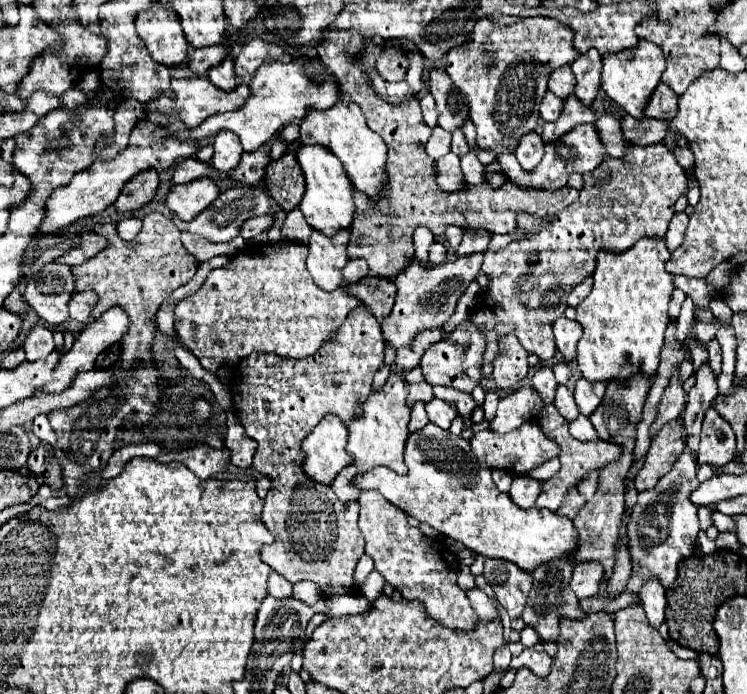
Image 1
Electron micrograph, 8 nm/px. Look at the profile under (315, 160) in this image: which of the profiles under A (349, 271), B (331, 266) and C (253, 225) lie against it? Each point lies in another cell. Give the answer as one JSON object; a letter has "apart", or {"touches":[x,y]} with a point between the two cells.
{"A":"apart","B":{"touches":[327,235]},"C":"apart"}

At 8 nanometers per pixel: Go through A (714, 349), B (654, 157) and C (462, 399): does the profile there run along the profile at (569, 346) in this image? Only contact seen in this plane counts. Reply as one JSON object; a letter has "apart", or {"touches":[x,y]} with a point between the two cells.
{"A":"apart","B":{"touches":[553,331]},"C":"apart"}

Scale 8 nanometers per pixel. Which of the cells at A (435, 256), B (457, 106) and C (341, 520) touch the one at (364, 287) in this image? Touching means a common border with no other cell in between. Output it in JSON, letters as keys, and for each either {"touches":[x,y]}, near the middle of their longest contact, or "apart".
{"A":"apart","B":"apart","C":{"touches":[372,313]}}

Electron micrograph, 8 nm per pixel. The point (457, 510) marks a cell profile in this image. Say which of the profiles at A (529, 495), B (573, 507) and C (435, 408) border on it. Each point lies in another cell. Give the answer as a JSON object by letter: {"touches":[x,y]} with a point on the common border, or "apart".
{"A":{"touches":[516,503]},"B":{"touches":[563,516]},"C":{"touches":[438,426]}}

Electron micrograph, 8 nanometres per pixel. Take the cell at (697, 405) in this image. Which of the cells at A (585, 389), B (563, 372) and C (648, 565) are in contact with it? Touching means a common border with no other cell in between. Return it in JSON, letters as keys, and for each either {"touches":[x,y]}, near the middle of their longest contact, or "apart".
{"A":"apart","B":"apart","C":{"touches":[690,450]}}

